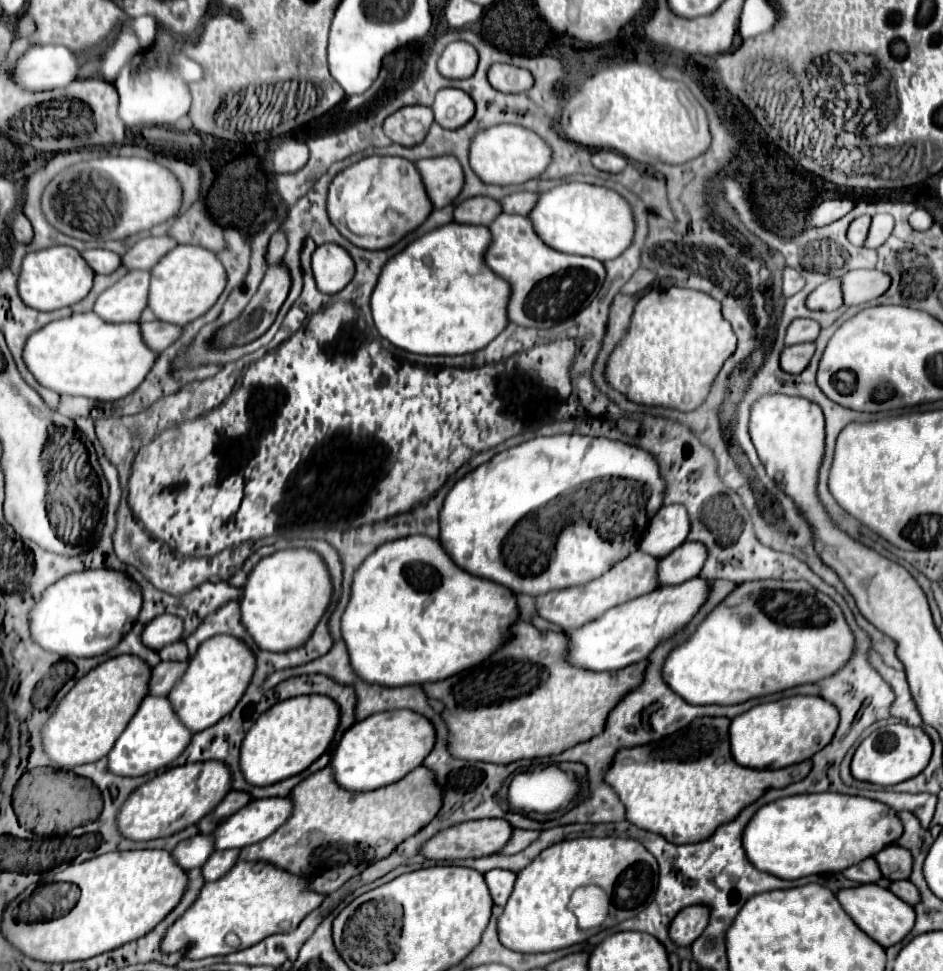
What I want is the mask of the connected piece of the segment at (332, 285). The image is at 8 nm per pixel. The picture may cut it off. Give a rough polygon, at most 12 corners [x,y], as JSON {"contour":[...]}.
{"contour":[[338,244],[312,254],[320,292],[336,294],[354,278],[354,260]]}

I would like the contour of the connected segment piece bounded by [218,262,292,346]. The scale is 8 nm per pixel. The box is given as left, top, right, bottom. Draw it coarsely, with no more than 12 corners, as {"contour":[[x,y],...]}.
{"contour":[[284,262],[268,272],[238,320],[218,332],[218,346],[262,336],[290,290]]}

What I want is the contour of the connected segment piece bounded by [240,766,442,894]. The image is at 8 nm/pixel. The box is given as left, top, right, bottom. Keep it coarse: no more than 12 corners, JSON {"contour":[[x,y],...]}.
{"contour":[[418,766],[374,792],[332,768],[292,790],[294,812],[240,860],[336,892],[442,808]]}

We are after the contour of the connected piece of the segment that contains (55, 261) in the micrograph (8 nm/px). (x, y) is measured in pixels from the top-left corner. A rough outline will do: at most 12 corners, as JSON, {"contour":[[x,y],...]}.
{"contour":[[70,246],[30,252],[18,278],[26,306],[80,302],[94,270]]}

